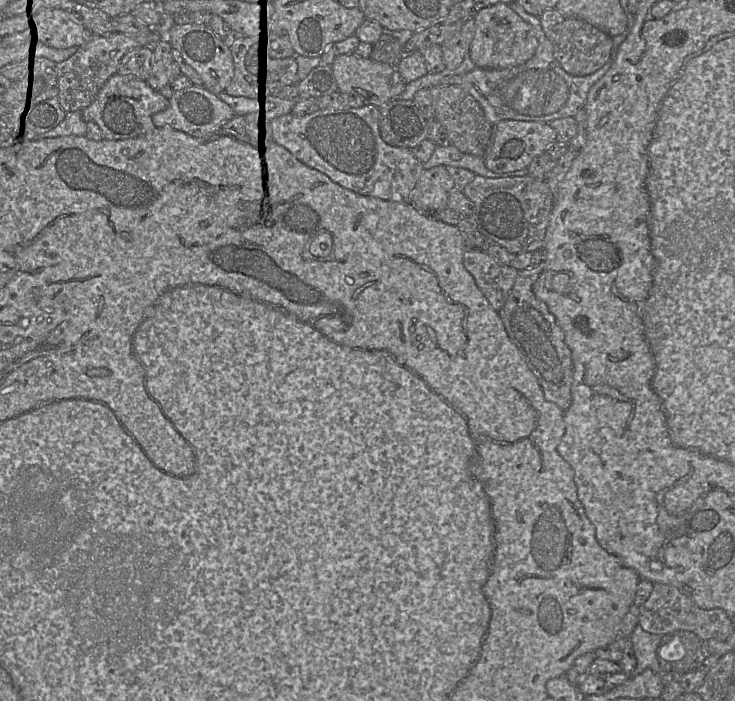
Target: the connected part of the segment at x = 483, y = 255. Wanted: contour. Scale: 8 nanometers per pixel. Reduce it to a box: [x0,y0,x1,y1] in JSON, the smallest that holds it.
[463,249,518,311]

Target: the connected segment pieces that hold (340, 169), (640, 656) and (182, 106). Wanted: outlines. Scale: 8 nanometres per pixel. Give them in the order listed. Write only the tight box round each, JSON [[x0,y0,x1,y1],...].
[[276,104,423,202],[629,624,662,676],[152,85,234,137]]

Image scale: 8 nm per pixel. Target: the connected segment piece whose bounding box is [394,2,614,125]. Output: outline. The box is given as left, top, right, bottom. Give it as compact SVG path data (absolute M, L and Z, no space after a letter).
M512 2L509 6L527 23L529 23L535 31L538 47L531 59L525 63L506 69L486 69L478 67L473 63L470 57L466 57L462 63L455 69L444 69L438 73L428 73L425 76L406 83L403 92L394 99L413 100L415 93L421 89L430 89L439 86L457 85L472 95L482 107L486 119L495 125L502 120L520 120L520 121L536 121L550 123L554 120L575 117L579 110L584 109L589 90L602 78L610 69L613 62L611 56L605 65L589 76L572 76L561 67L557 59L554 57L554 43L552 43L545 35L540 18L529 14L517 2Z

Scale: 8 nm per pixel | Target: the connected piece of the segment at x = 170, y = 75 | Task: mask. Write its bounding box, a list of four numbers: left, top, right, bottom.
[148,38,181,92]

